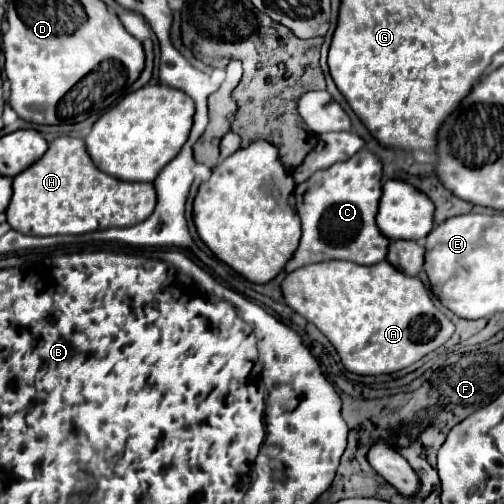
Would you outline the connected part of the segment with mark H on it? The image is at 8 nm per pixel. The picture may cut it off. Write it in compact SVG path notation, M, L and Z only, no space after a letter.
M57 137L47 153L13 179L13 199L7 207L9 225L23 235L83 235L111 227L131 227L145 221L157 203L153 183L131 183L115 179L95 167L85 143L77 137Z

